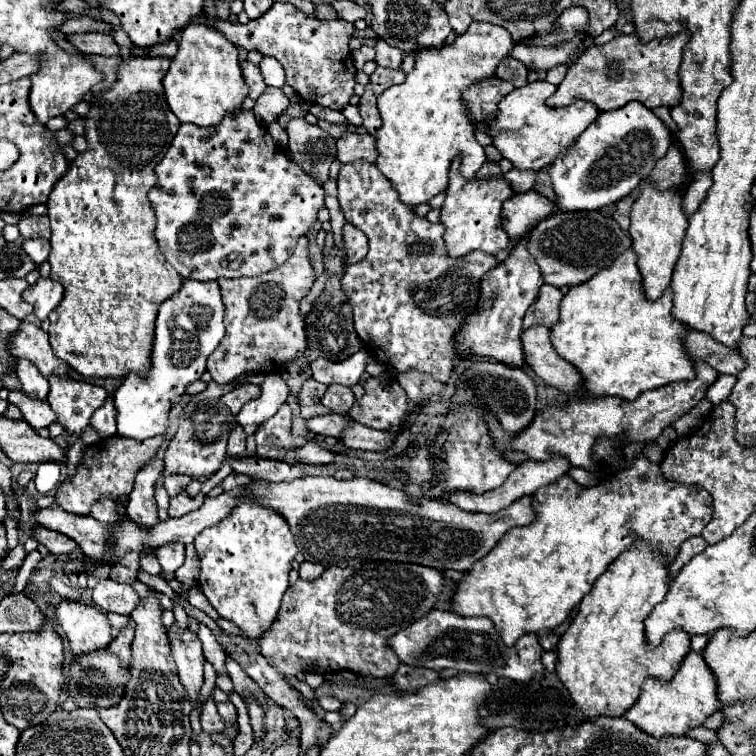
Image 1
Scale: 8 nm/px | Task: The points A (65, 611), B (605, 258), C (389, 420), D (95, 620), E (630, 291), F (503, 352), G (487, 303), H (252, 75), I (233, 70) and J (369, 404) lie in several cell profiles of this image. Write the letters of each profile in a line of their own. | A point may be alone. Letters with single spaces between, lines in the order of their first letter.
A D
B
C J
E
F G
H
I

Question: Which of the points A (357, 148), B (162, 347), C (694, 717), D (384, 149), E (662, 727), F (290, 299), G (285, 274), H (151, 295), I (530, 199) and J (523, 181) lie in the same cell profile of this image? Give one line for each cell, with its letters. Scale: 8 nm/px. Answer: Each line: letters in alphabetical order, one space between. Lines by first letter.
A
B
C E
D
F G
H
I
J

